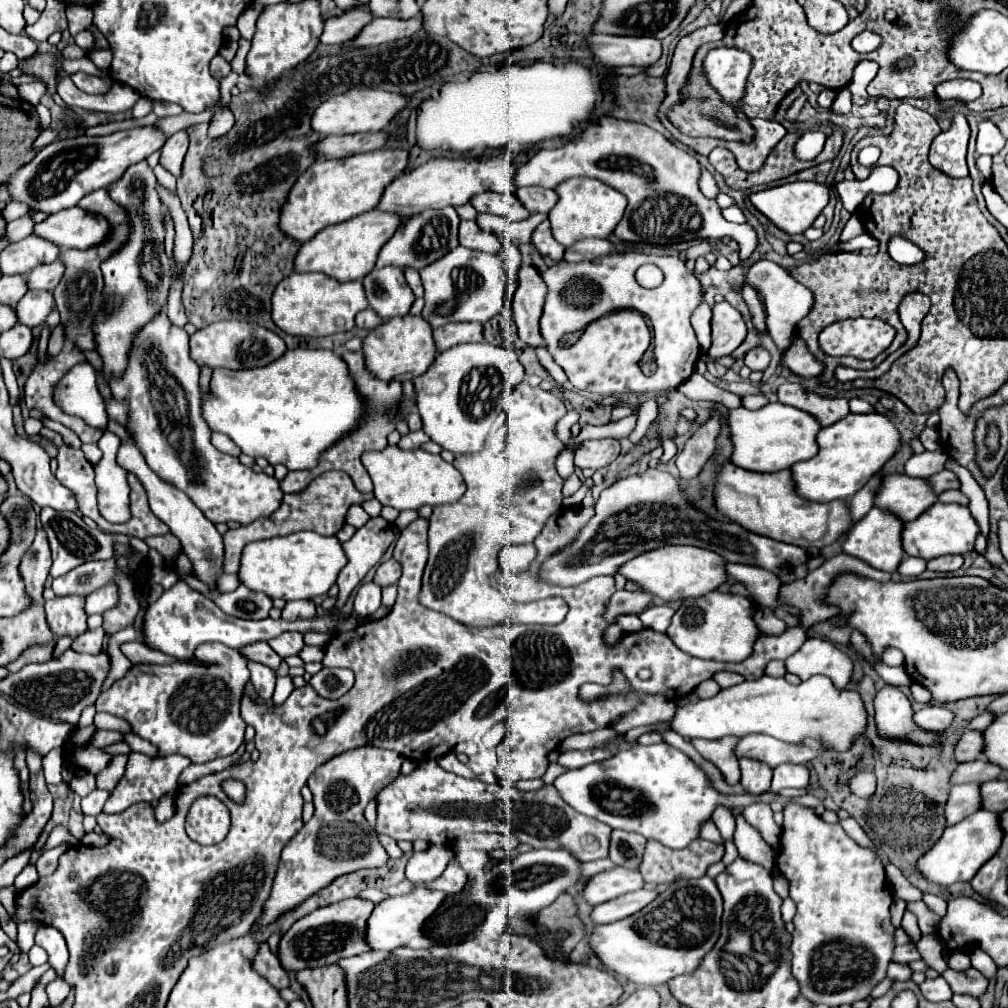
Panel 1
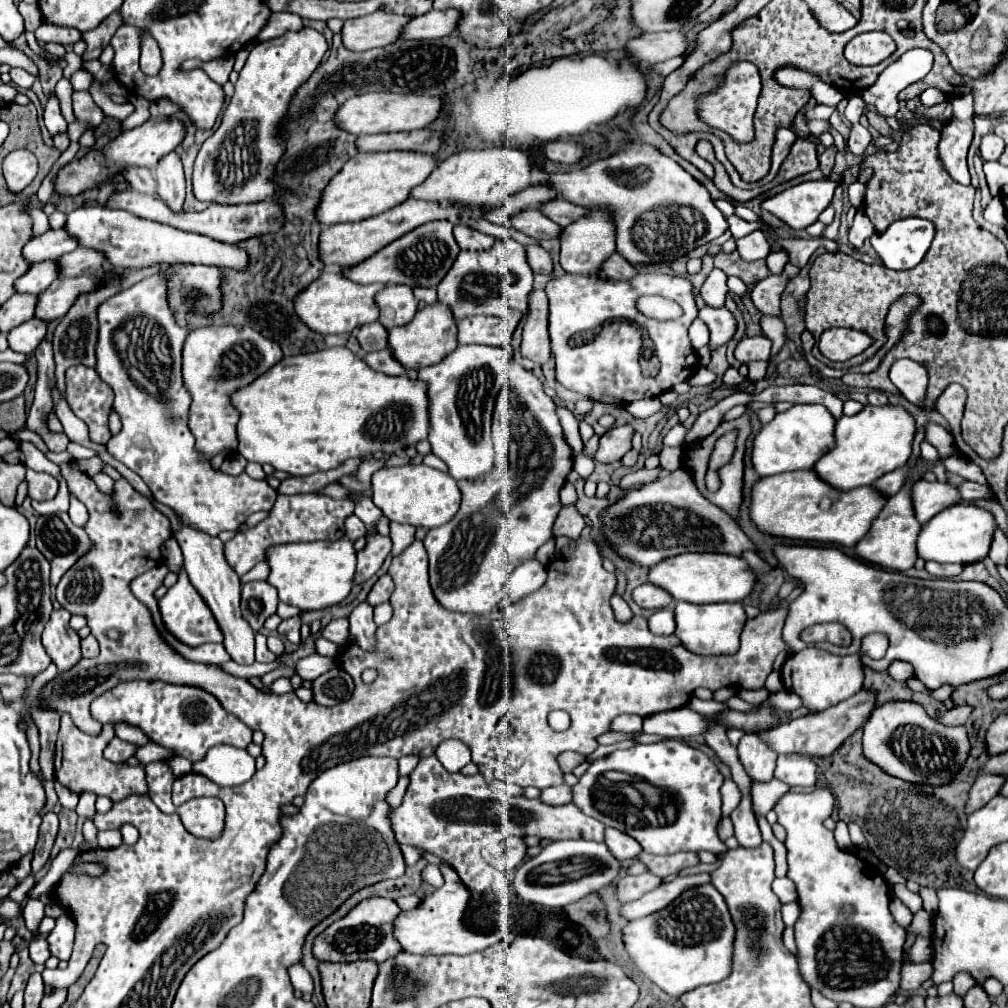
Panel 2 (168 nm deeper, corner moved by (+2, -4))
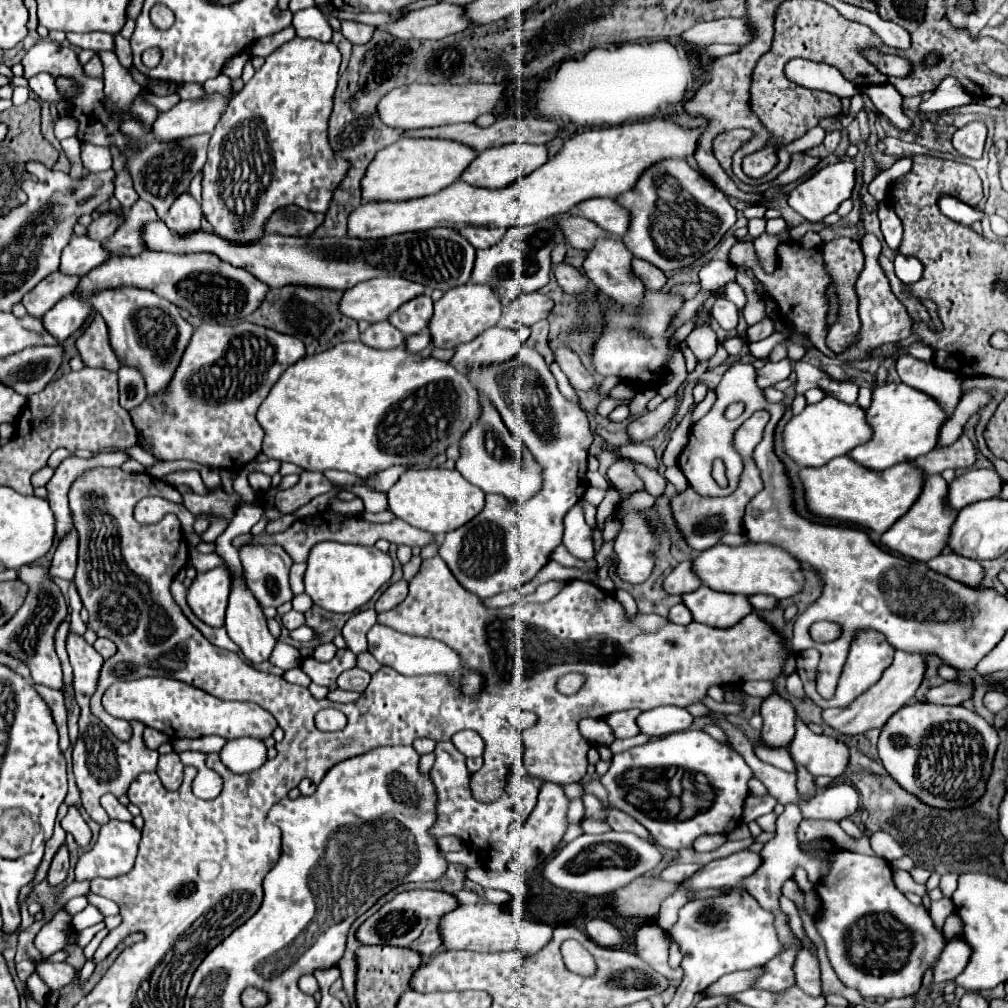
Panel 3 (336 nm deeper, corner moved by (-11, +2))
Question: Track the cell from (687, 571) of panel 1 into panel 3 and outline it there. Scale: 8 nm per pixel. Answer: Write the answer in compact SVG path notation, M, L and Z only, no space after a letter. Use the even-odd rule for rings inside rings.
M746 543L740 547L716 545L708 551L702 551L700 557L694 559L694 565L704 585L726 593L742 593L742 595L764 593L776 599L788 599L800 593L806 583L802 575L802 563L796 559L796 555L788 553L780 545L770 543Z

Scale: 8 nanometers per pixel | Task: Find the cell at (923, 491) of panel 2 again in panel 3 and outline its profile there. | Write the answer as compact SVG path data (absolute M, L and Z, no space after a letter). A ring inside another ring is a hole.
M968 469L950 483L948 503L954 509L962 509L970 503L998 497L1004 481L994 469Z

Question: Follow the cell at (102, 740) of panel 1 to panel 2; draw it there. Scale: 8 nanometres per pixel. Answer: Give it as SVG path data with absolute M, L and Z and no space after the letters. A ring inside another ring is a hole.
M113 737L113 739L109 741L109 745L105 747L103 755L105 755L105 759L109 759L109 761L113 761L113 763L121 763L121 761L129 759L129 757L135 753L135 749L137 749L135 745L125 743L125 741L121 741L119 737Z

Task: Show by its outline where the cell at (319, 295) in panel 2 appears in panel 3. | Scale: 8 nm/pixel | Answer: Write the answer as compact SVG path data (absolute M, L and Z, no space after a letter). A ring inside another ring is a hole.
M378 277L344 291L340 311L356 321L378 323L388 319L404 301L424 293L424 285L404 277Z

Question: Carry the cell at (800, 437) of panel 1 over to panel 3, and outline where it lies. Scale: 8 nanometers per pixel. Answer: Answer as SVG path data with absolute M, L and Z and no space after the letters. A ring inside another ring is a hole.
M826 395L820 403L808 405L800 415L794 415L784 429L784 445L788 455L802 467L822 467L830 459L850 453L854 447L866 443L872 437L872 427L866 421L862 407L842 403Z

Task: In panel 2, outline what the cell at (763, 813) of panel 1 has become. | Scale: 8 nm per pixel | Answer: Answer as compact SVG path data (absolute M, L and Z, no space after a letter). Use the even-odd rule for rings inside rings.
M771 779L769 783L753 783L753 811L757 817L765 817L781 795L785 795L789 787L785 783L779 783L777 779Z

